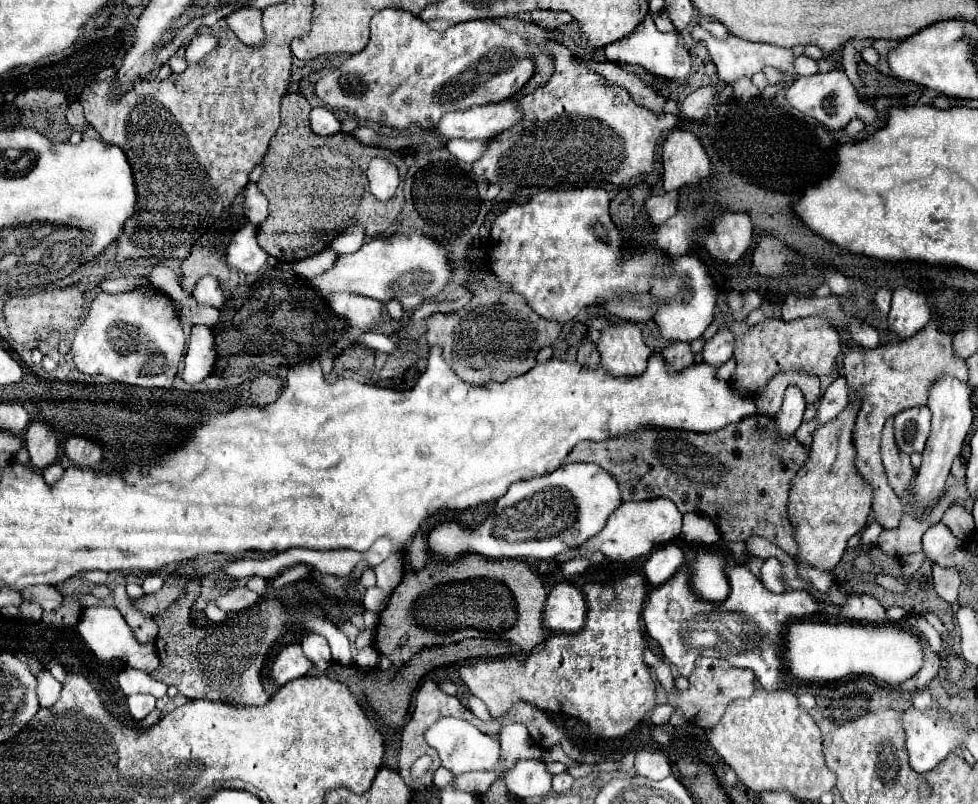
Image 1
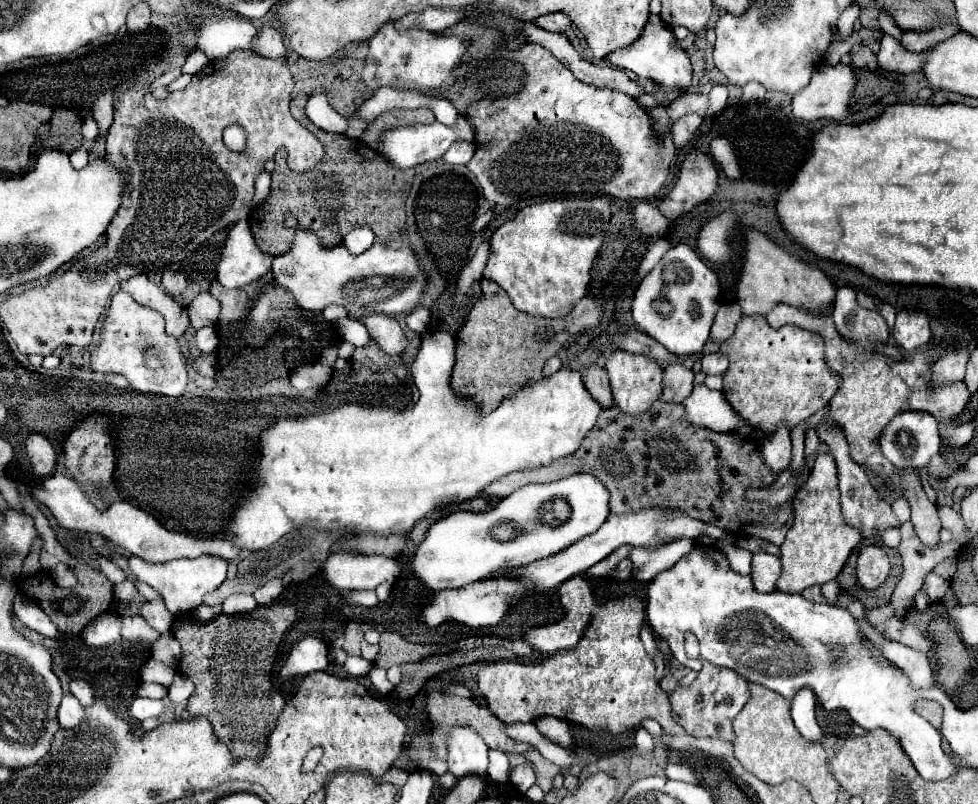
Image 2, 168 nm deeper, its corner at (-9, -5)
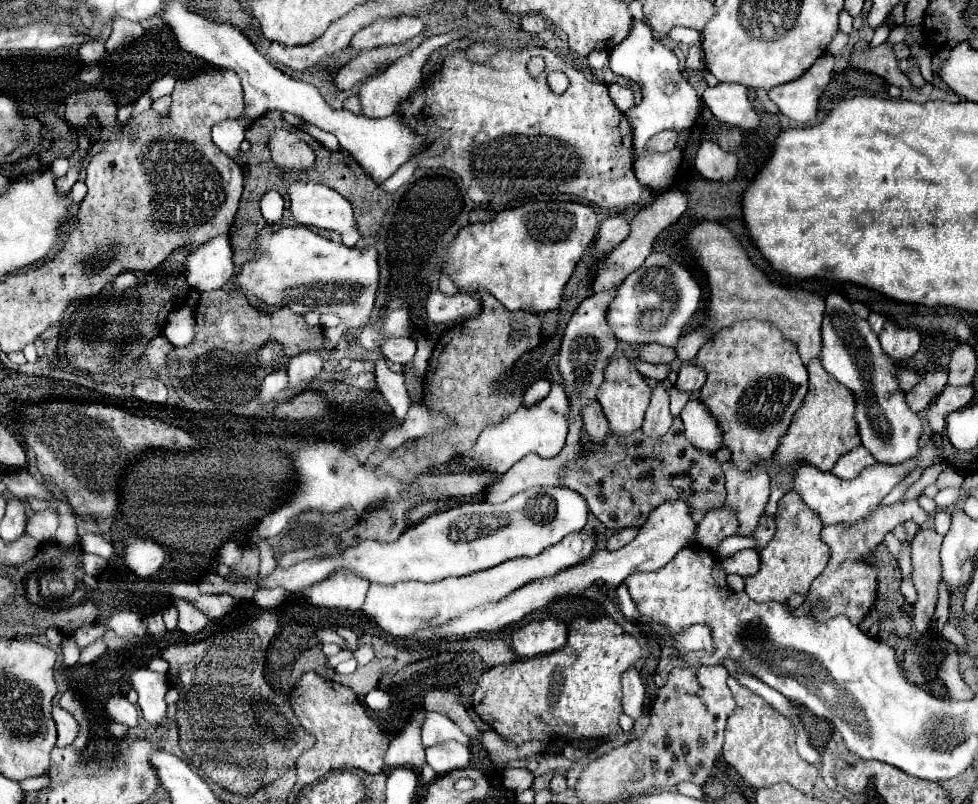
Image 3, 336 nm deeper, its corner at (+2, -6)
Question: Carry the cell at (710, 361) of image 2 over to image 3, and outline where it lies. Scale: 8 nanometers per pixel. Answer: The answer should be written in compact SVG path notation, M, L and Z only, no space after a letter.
M682 364L682 368L678 370L678 380L674 386L678 390L690 394L690 392L704 386L704 372L700 368L696 368L694 364Z

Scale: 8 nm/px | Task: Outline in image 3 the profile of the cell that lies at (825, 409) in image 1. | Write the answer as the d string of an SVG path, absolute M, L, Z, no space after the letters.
M904 500L888 508L882 506L880 510L876 510L876 514L864 520L864 524L824 526L820 538L830 548L830 560L824 572L810 586L810 592L808 592L810 612L808 614L818 622L830 620L834 616L846 616L848 620L852 620L852 624L858 626L862 618L868 616L870 608L876 602L876 568L868 564L864 558L872 556L874 548L884 540L884 534L894 530L894 526L898 526L900 522L914 520L916 524L922 526L928 522L928 518L930 516L918 506L918 500Z

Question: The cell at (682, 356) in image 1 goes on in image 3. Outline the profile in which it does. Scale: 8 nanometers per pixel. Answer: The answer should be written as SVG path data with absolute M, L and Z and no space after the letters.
M658 384L652 388L652 400L650 400L650 406L646 410L646 418L644 418L644 424L642 424L642 432L646 436L652 436L652 438L658 438L658 436L664 436L670 426L672 426L672 414L670 414L670 396L668 396L668 390Z

